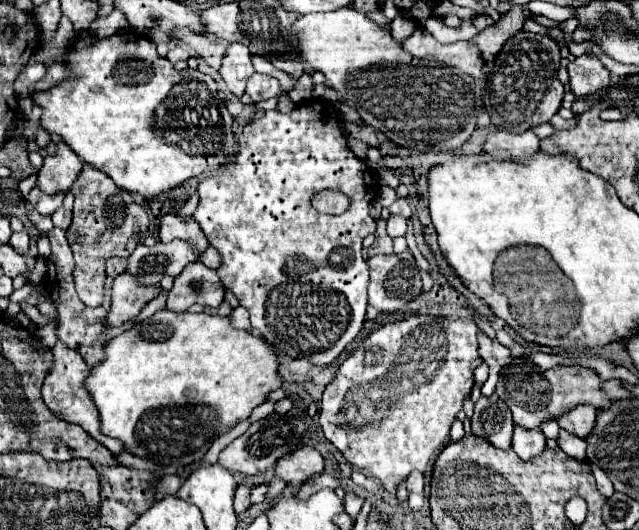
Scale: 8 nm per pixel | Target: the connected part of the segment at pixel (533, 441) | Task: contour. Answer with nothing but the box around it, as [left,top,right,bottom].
[512,427,546,459]

